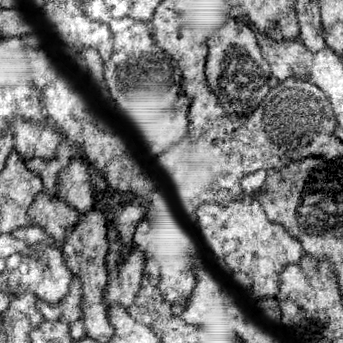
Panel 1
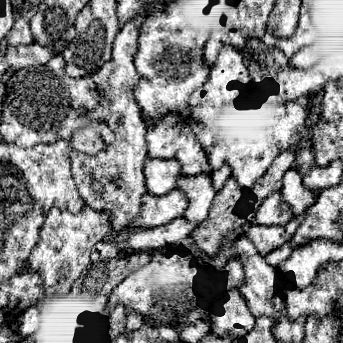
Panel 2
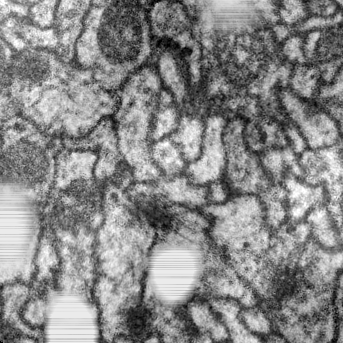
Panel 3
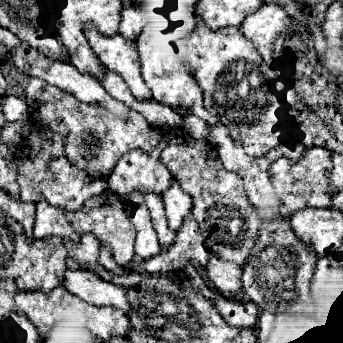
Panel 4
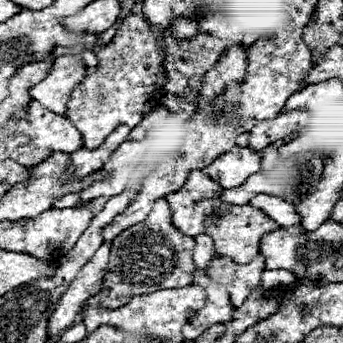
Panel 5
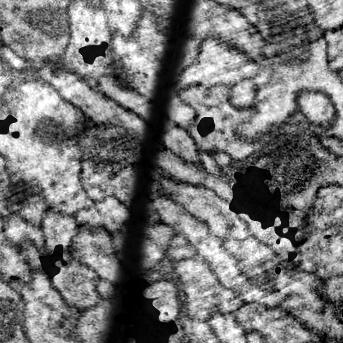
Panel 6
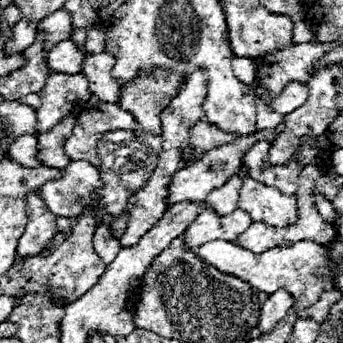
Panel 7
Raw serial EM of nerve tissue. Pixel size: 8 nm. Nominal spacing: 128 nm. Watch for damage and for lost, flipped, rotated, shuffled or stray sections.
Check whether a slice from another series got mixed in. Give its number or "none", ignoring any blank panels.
none

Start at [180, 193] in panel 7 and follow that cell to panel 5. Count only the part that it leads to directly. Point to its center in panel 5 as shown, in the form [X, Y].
[26, 199]

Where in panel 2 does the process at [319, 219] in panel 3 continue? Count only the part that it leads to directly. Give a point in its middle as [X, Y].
[320, 179]

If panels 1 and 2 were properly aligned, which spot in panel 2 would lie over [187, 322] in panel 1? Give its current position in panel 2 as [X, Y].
[163, 326]

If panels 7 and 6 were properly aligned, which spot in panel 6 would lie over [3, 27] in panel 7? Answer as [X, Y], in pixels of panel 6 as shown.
[6, 301]

